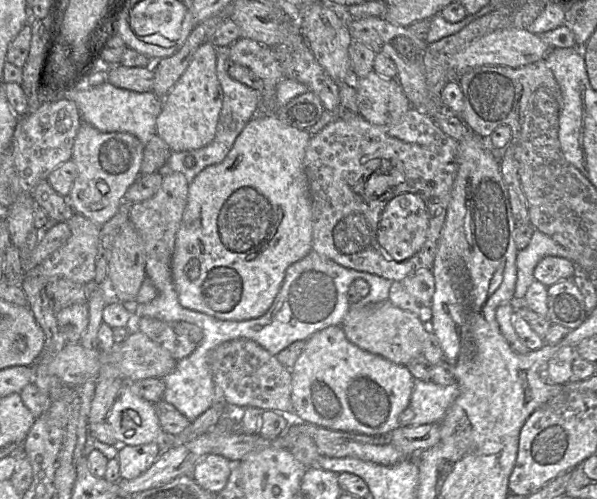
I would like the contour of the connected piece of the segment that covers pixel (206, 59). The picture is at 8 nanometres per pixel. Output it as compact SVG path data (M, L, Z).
M209 41L203 42L183 74L163 98L162 110L156 119L156 134L171 151L198 149L213 140L223 102L216 64L217 48Z

